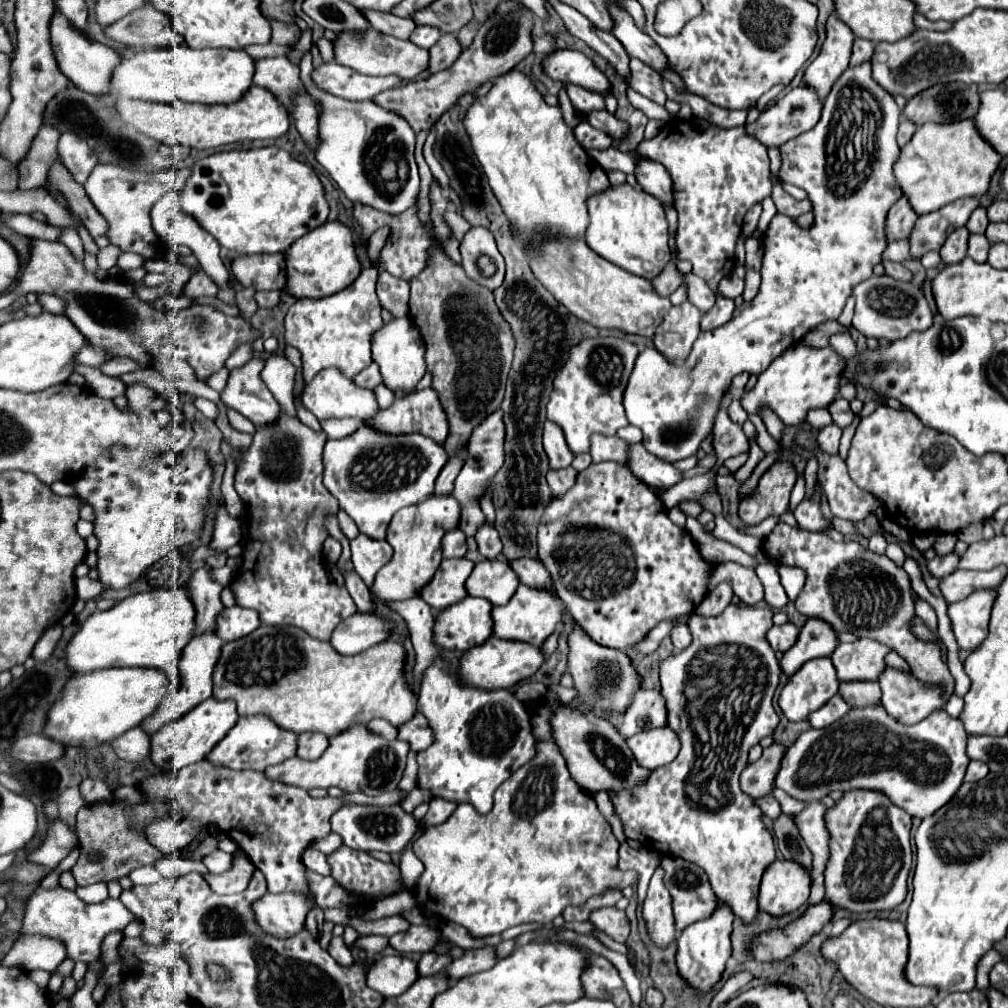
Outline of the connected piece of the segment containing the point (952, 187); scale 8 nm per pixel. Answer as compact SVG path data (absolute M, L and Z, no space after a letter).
M972 117L972 119L964 119L960 123L926 123L922 127L918 127L912 141L906 147L902 147L894 173L896 173L896 181L902 187L904 195L908 195L914 211L918 215L924 215L924 213L936 211L956 199L984 195L988 191L992 175L1000 167L1000 161L1002 161L1002 155L978 133L974 117Z

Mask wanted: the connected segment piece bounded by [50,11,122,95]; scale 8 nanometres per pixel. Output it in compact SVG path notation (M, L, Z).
M58 11L50 21L50 35L52 35L52 49L56 55L58 67L76 87L80 87L84 93L90 93L90 95L112 95L112 71L122 61L122 57L114 49L88 39L86 33L72 27L72 23L68 23L68 19Z

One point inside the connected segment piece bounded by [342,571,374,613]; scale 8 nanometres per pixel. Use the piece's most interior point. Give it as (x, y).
(356, 587)

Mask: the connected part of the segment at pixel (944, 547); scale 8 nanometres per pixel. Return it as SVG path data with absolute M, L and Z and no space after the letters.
M938 535L938 537L936 537L936 541L934 541L934 545L932 545L932 549L936 551L936 555L938 555L938 557L942 557L942 555L946 555L946 553L952 553L952 551L954 551L956 541L958 541L958 537L956 537L956 535Z

